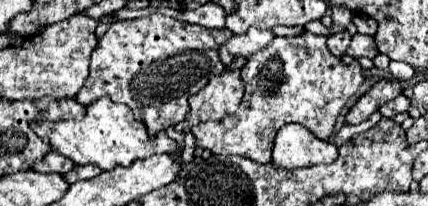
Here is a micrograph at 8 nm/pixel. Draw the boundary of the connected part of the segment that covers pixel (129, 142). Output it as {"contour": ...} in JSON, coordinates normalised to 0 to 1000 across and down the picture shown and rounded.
{"contour":[[[252,466],[201,515],[201,563],[187,592],[178,583],[145,583],[131,602],[75,592],[75,631],[98,670],[107,665],[112,621],[121,621],[112,660],[121,728],[164,767],[173,796],[224,796],[238,825],[262,825],[271,796],[304,806],[318,767],[346,767],[355,748],[379,748],[379,738],[388,738],[407,777],[421,767],[416,748],[421,709],[411,699],[411,680],[393,670],[383,631],[360,660],[346,650],[341,602],[322,592],[294,505],[271,505]]]}

